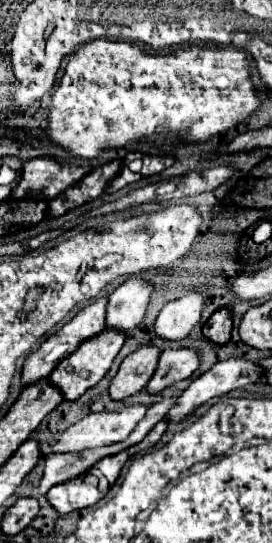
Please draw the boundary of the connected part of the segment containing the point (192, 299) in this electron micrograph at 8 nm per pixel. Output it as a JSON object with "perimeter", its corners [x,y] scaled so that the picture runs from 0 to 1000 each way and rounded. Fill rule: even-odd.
{"perimeter":[[[691,538],[691,545],[618,556],[574,586],[566,615],[596,626],[632,626],[632,630],[691,622],[713,597],[735,589],[743,564],[750,564],[750,545],[735,538]]]}

